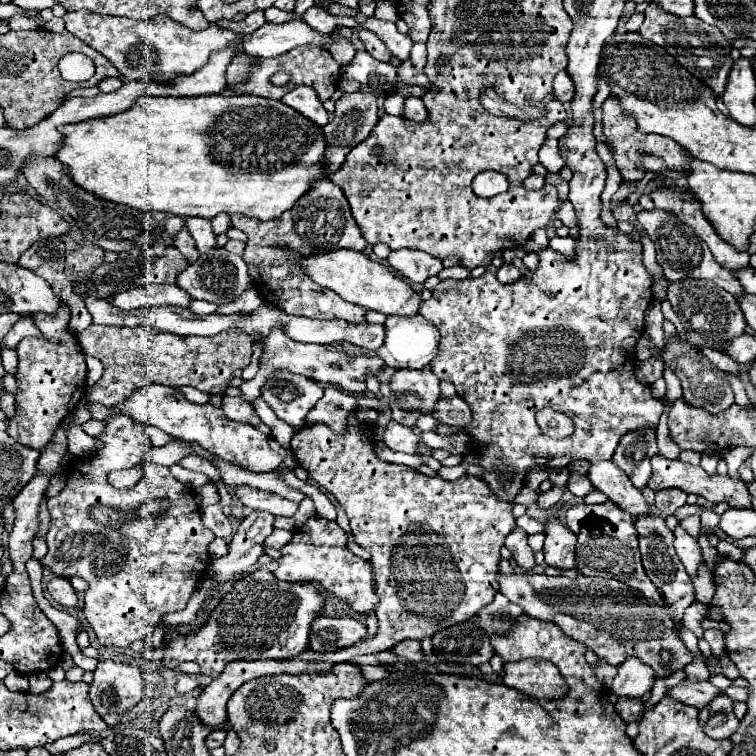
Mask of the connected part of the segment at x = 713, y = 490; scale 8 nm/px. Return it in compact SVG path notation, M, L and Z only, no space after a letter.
M656 455L652 459L652 489L660 491L660 489L670 489L670 487L678 487L684 489L686 493L696 493L702 495L706 501L710 503L720 503L720 501L728 501L730 507L752 507L750 503L750 495L746 489L746 483L740 479L732 479L732 477L724 477L724 475L708 475L702 467L694 467L690 463L682 463L682 461L672 461L666 459L662 455Z

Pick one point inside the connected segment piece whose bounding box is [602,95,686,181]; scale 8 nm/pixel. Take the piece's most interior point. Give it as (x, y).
(620, 130)

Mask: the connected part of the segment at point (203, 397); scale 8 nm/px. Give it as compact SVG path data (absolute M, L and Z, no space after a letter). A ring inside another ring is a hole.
M182 386L177 388L185 397L192 403L196 404L206 404L210 401L210 395L201 392L190 386Z

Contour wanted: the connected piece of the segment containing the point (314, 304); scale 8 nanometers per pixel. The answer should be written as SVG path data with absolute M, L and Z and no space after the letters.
M320 179L320 183L312 183L312 189L292 211L286 211L284 215L262 221L248 215L232 215L232 225L236 229L242 229L248 235L248 243L244 249L242 259L248 263L248 275L254 283L254 287L262 293L264 301L274 303L288 315L300 315L300 317L312 317L312 319L344 319L348 323L366 323L366 311L364 307L356 303L348 303L340 299L334 291L328 291L312 279L308 279L300 267L296 267L288 257L274 249L276 245L286 245L292 249L298 249L300 253L312 253L316 249L356 249L362 251L366 247L364 237L360 235L360 229L356 227L356 221L352 219L350 205L338 185L334 185L330 179Z

